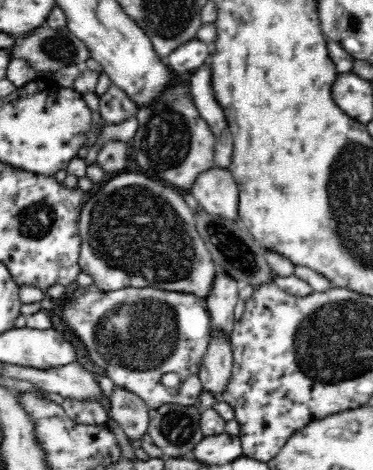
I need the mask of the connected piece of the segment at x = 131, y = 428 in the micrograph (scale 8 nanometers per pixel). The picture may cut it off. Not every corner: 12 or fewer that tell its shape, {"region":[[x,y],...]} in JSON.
{"region":[[114,386],[110,415],[128,440],[140,440],[150,423],[145,402]]}

